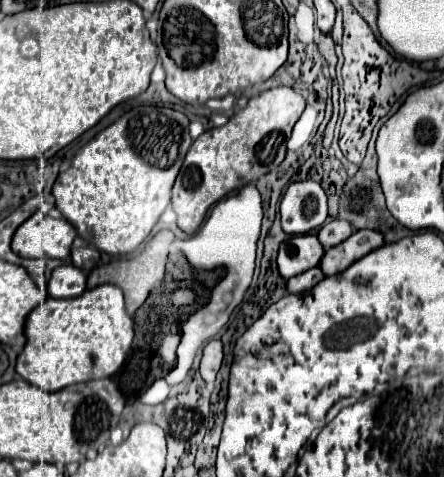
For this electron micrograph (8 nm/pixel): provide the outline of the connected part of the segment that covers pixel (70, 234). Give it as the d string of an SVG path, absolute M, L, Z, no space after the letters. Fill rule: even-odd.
M35 212L17 228L11 248L21 258L67 258L75 236L75 228L65 218Z

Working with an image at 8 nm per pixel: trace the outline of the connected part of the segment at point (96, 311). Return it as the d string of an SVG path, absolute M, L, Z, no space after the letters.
M103 284L67 300L47 296L27 318L27 344L17 356L17 372L45 392L57 392L77 382L113 376L131 348L133 320L125 312L123 292Z

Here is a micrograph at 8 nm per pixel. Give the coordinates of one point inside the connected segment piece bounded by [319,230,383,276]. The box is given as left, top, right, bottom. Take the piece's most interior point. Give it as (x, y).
(336, 259)

